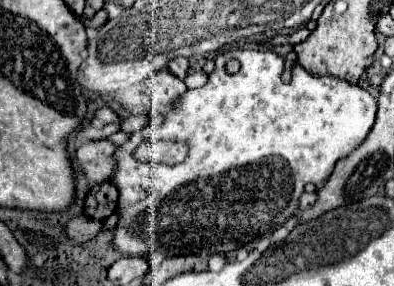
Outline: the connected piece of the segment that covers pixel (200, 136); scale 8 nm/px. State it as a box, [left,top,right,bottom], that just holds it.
[110,51,376,257]

